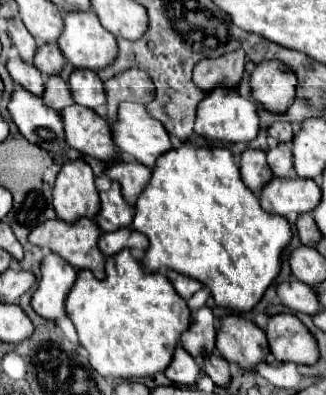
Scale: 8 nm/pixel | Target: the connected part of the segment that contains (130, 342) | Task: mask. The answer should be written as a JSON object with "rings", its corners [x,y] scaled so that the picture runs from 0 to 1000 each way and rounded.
{"rings":[[[399,630],[362,635],[325,656],[325,701],[307,711],[276,686],[239,686],[233,716],[202,747],[202,797],[233,828],[245,873],[270,889],[276,924],[313,954],[460,954],[503,939],[528,914],[546,858],[583,828],[583,782],[571,762],[534,737],[528,716],[497,691],[460,691],[405,651]]]}

